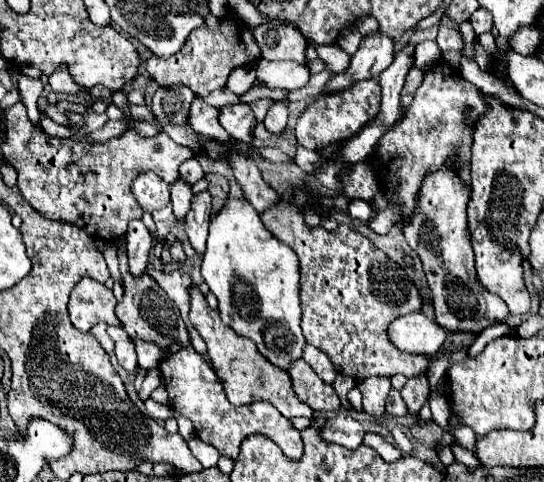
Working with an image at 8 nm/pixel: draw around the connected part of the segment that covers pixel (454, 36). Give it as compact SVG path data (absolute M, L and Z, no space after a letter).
M439 27L437 43L441 51L461 51L461 33L453 27Z

